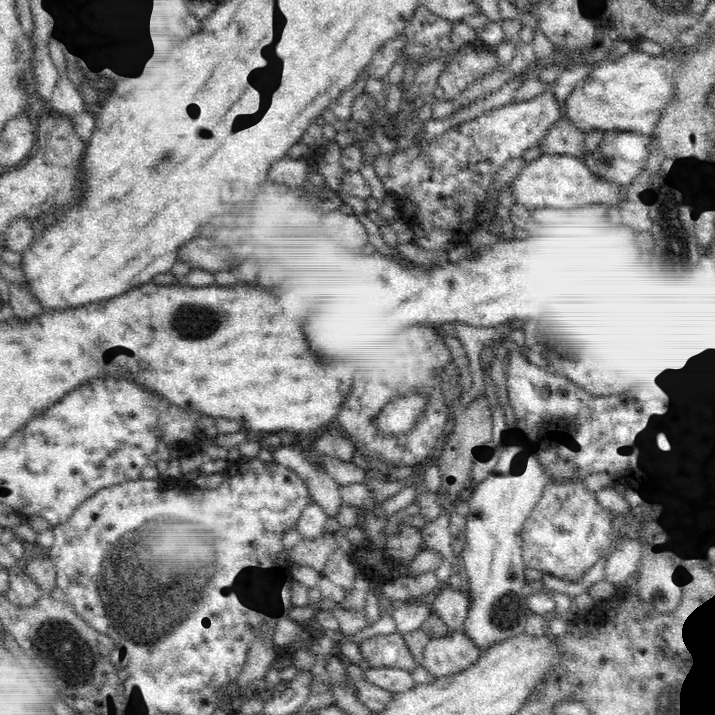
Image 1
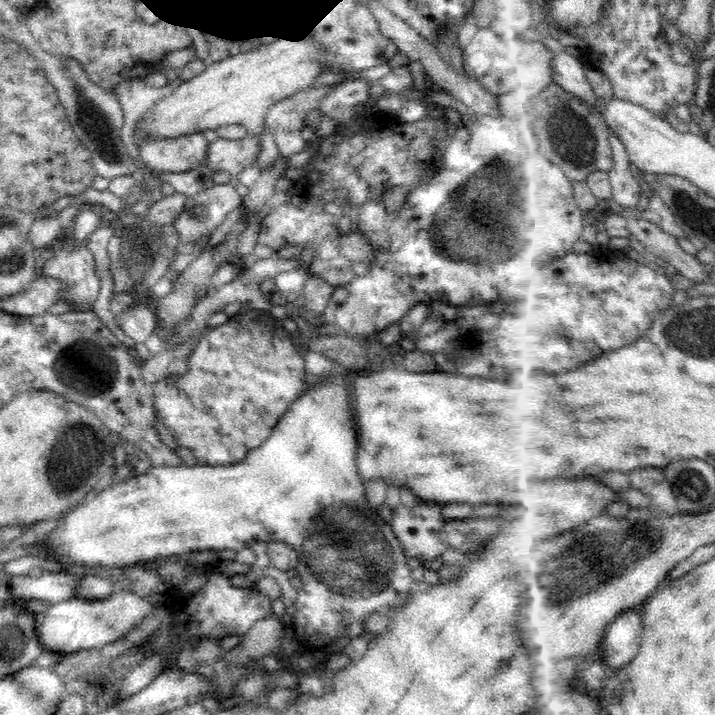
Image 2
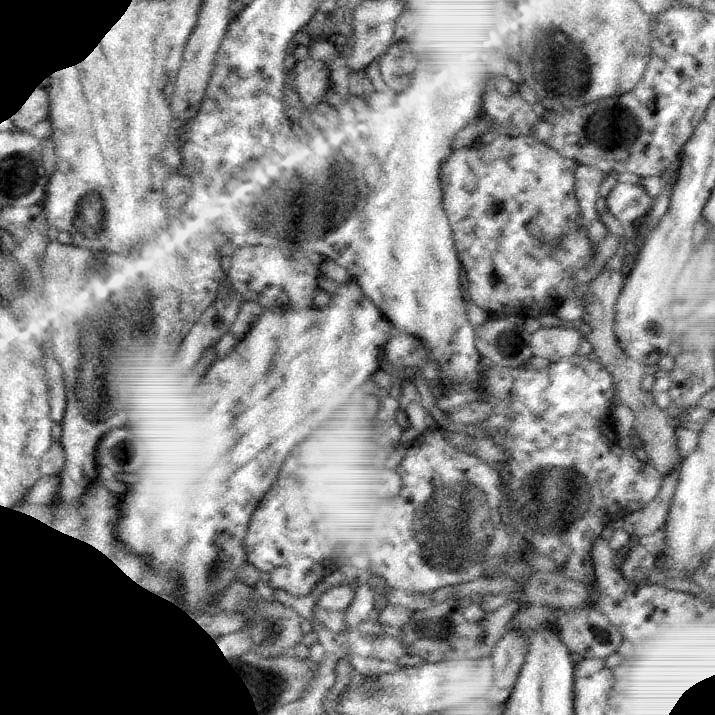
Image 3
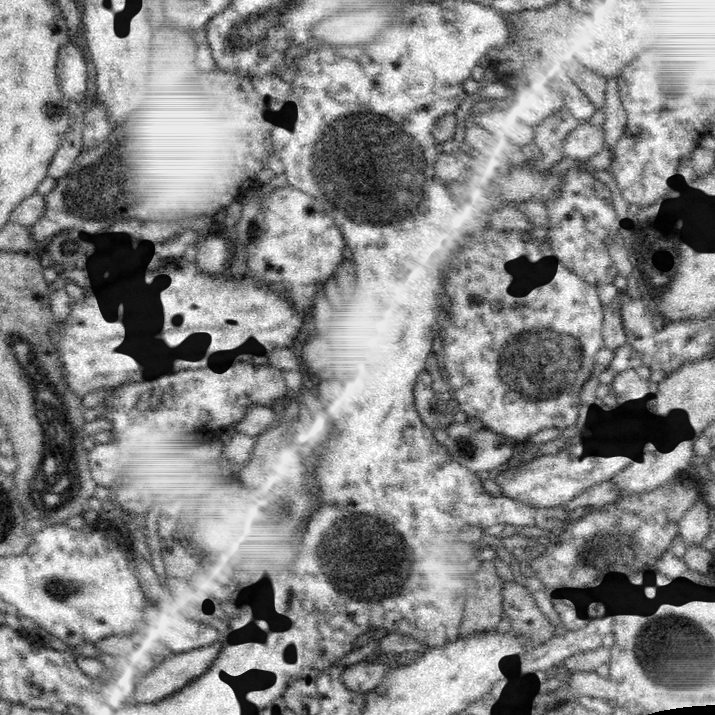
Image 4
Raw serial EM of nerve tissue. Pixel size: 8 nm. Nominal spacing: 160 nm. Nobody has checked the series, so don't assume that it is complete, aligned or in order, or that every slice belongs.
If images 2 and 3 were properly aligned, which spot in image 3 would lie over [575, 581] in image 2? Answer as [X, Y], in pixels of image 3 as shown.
[111, 321]

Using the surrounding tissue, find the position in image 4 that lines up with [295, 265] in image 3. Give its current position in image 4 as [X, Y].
[319, 228]

